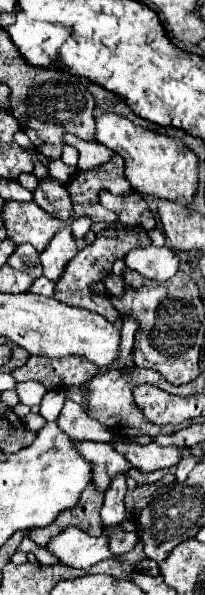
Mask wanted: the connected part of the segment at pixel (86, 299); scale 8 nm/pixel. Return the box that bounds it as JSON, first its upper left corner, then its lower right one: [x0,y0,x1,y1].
[55,228,151,322]

